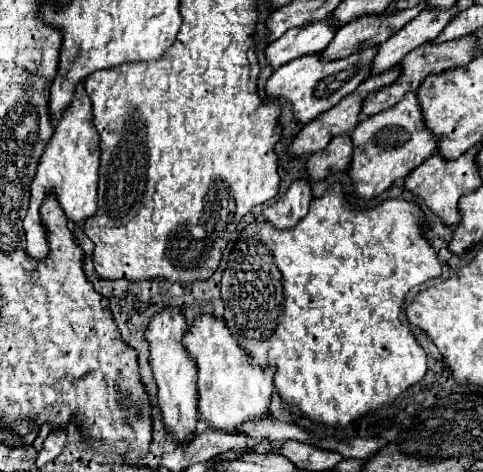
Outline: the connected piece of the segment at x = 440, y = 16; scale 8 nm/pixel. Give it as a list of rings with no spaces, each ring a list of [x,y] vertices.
[[[452,7],[448,11],[438,9],[424,9],[418,17],[414,17],[404,29],[400,29],[396,35],[390,35],[380,49],[376,51],[370,67],[370,75],[378,75],[384,71],[390,71],[394,65],[400,63],[400,59],[410,53],[412,49],[432,41],[438,37],[438,33],[448,25],[448,21],[458,11]]]

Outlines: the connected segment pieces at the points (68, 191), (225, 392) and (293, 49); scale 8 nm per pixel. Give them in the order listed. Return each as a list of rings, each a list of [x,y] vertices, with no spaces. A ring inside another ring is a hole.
[[[80,85],[74,93],[72,105],[64,111],[62,119],[58,121],[52,139],[48,141],[48,147],[44,155],[40,157],[40,167],[36,171],[36,177],[30,187],[30,207],[24,217],[24,231],[26,231],[26,253],[34,261],[42,261],[48,257],[48,229],[40,217],[40,207],[48,195],[54,195],[60,203],[62,211],[72,223],[86,221],[88,217],[96,215],[96,189],[98,189],[98,161],[100,161],[100,149],[98,149],[98,135],[90,121],[92,105],[90,97]]]
[[[210,315],[196,317],[190,331],[184,335],[184,347],[192,355],[192,359],[198,363],[198,413],[200,419],[204,419],[210,429],[216,431],[228,431],[228,433],[240,433],[238,427],[244,421],[262,421],[270,417],[270,397],[274,391],[274,367],[260,367],[252,361],[248,353],[242,351],[242,347],[232,339],[224,319],[216,319]]]
[[[324,19],[320,23],[310,23],[308,27],[286,31],[284,37],[272,41],[266,47],[264,55],[268,65],[272,69],[278,69],[294,59],[322,53],[332,41],[332,37],[334,37],[334,31],[332,27],[328,27],[328,19]]]

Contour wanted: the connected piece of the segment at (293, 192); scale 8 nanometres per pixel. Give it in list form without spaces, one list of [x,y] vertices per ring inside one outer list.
[[[294,181],[288,193],[264,209],[264,219],[274,225],[276,229],[290,229],[296,227],[300,219],[308,213],[312,201],[312,193],[306,181]]]

